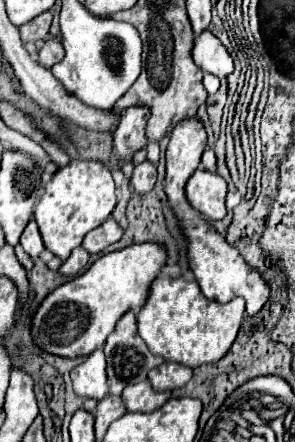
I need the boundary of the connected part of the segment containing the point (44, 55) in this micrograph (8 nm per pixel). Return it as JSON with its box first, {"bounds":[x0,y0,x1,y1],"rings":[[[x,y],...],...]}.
{"bounds":[38,40,64,68],"rings":[[[46,40],[40,48],[40,56],[38,56],[38,62],[44,66],[44,68],[52,68],[52,64],[60,62],[60,58],[64,58],[64,48],[60,42],[56,40]]]}

